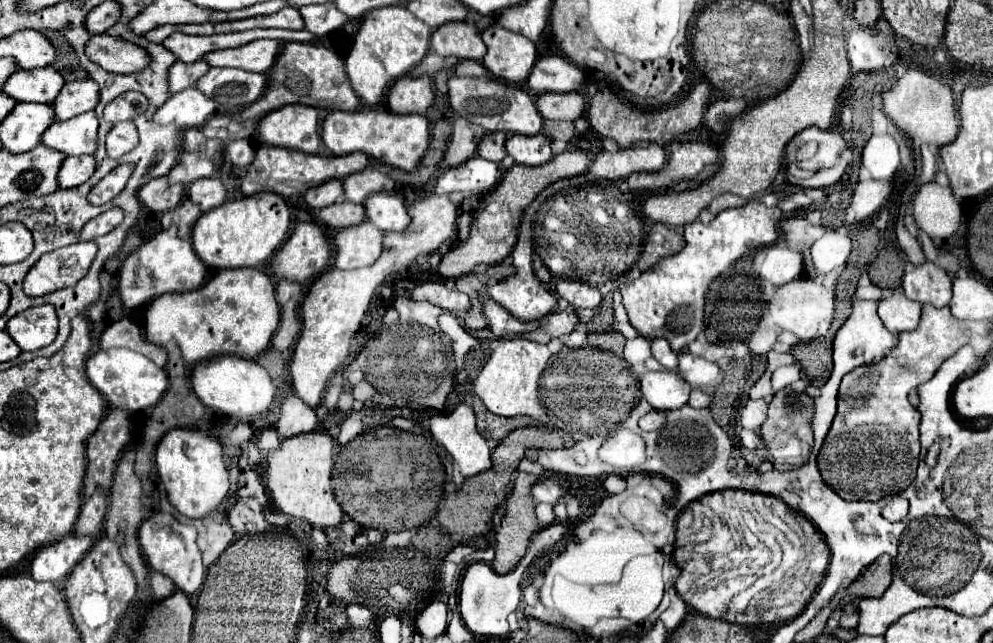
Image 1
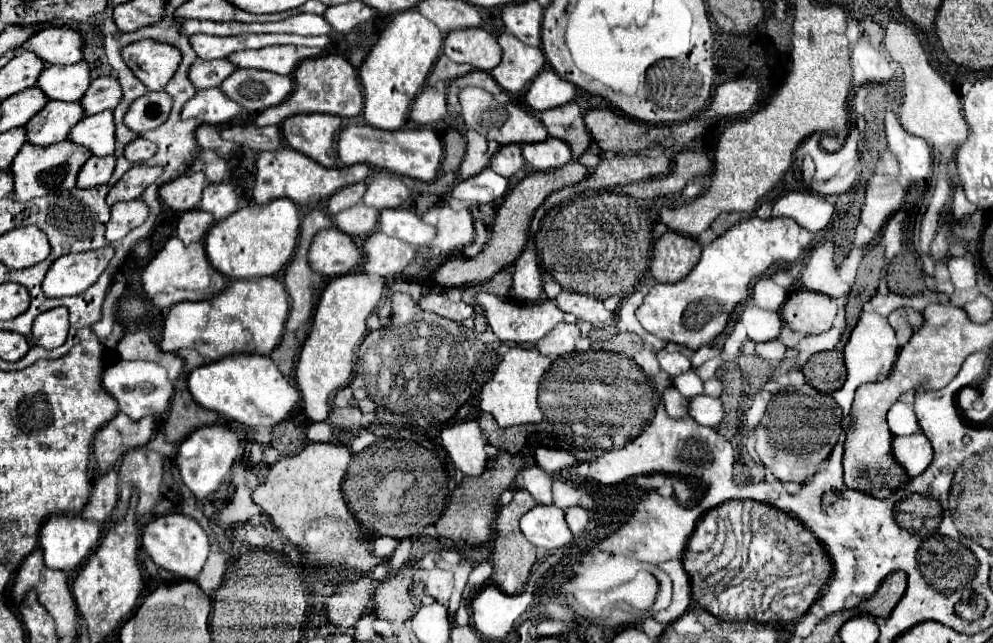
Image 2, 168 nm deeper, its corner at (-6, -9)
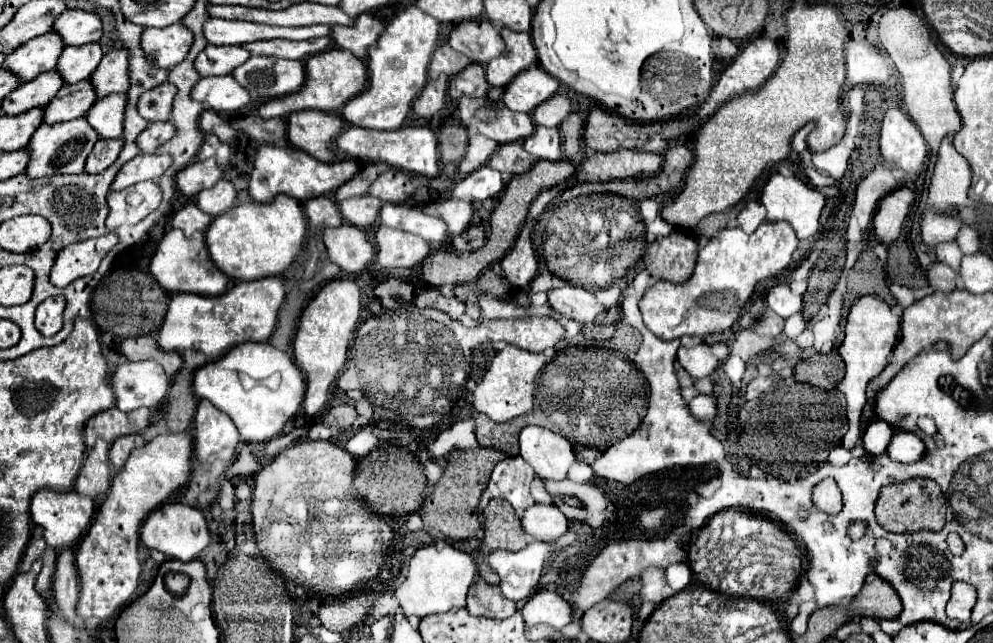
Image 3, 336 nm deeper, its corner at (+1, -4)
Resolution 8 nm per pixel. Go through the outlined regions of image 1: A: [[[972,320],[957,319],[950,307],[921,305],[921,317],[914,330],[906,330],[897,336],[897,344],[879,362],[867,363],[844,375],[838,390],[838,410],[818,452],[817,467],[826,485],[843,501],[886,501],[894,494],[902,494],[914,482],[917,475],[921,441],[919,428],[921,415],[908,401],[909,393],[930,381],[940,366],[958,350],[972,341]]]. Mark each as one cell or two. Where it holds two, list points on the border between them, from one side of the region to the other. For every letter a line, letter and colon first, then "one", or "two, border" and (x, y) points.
A: one

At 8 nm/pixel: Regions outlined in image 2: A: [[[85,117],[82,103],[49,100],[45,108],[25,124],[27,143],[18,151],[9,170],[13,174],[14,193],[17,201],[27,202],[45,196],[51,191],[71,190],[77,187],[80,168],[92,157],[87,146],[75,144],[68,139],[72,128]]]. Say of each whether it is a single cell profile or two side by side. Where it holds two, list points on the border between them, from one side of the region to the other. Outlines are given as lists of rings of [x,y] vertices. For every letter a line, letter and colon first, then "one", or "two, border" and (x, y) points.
A: two, border (66, 140), (61, 139), (48, 145), (27, 143)

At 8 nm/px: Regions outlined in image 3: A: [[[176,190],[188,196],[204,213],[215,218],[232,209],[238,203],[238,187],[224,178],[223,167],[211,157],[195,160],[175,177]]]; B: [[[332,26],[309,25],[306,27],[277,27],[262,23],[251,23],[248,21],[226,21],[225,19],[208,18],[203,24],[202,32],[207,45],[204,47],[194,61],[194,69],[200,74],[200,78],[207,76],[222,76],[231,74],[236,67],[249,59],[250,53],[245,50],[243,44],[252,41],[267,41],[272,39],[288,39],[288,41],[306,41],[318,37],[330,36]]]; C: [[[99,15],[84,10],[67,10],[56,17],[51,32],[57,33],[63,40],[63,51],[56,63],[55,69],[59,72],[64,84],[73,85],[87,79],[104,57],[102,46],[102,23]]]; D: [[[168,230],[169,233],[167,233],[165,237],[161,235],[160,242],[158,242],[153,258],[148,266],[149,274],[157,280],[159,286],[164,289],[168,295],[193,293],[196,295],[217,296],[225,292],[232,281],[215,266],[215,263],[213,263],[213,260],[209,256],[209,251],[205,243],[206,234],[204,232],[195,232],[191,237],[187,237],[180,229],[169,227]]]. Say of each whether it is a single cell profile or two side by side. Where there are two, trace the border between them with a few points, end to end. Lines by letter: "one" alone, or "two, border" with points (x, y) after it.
A: two, border (223, 178), (203, 188), (194, 198)
B: two, border (207, 44), (225, 45), (242, 46)
C: two, border (100, 42), (96, 41), (64, 47)
D: one

